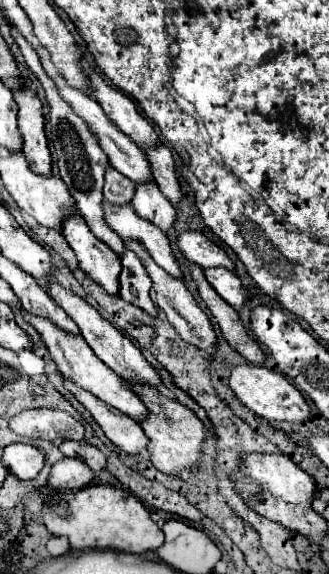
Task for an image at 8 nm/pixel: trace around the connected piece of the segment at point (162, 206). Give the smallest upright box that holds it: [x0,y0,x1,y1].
[131,182,175,232]

